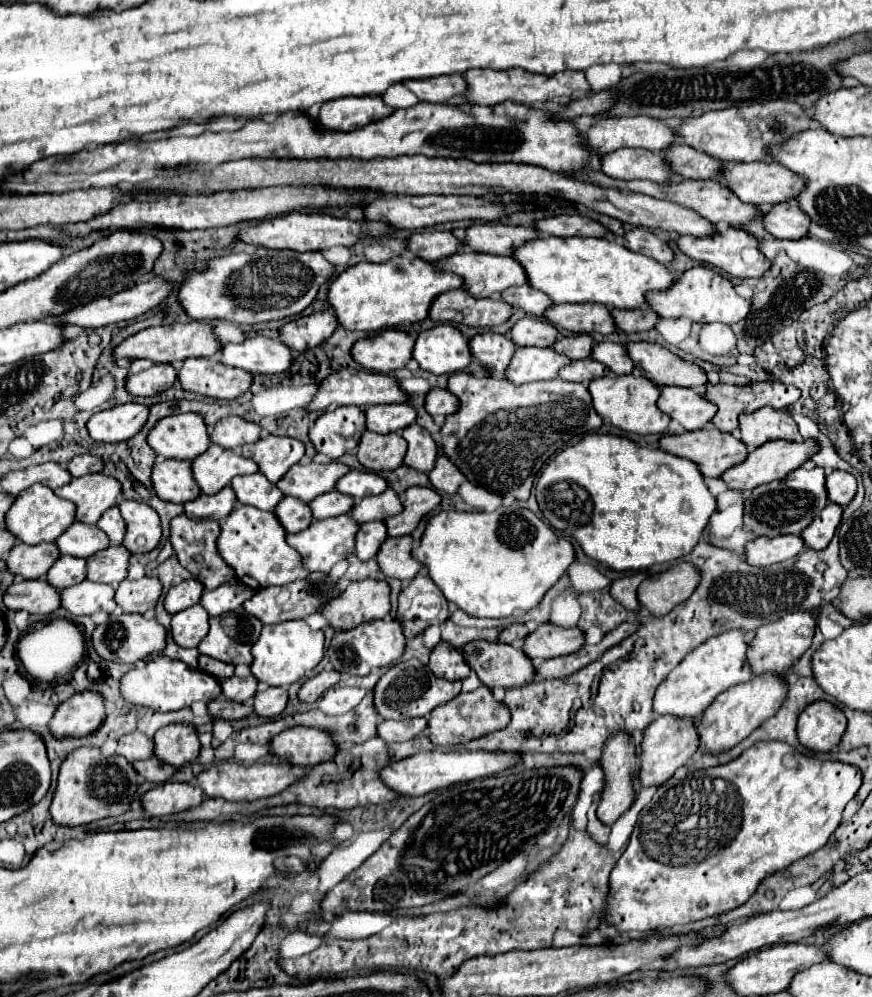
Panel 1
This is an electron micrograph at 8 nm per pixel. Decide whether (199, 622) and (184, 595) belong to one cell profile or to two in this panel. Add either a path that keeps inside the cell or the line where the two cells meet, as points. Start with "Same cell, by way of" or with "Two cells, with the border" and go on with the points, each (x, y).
Two cells, with the border (173, 615), (178, 614), (179, 612), (181, 612), (181, 610), (186, 610), (187, 608), (195, 606), (195, 604), (199, 603)

